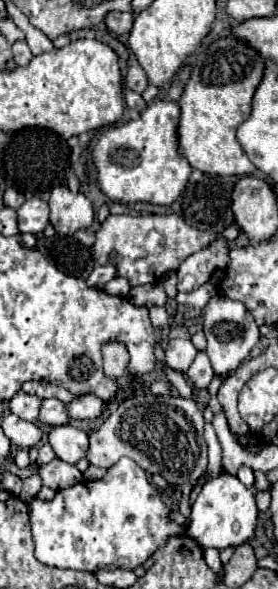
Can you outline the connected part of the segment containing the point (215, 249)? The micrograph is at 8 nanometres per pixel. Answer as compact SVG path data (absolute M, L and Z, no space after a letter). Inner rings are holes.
M216 235L216 239L204 247L202 251L190 255L180 267L178 267L178 291L194 291L200 285L208 283L210 275L216 269L226 269L228 267L228 257L230 253L230 243L226 241L224 235Z

